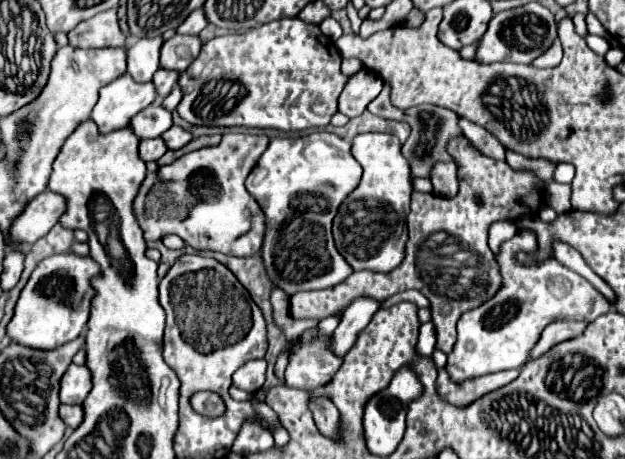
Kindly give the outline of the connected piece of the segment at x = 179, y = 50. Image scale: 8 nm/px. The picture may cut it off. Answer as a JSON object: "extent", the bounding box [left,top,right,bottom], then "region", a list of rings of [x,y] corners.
{"extent":[160,34,202,72],"region":[[[174,34],[170,40],[164,42],[162,46],[162,56],[160,56],[160,66],[162,68],[172,68],[178,72],[184,72],[200,54],[202,40],[200,36],[182,36]]]}

